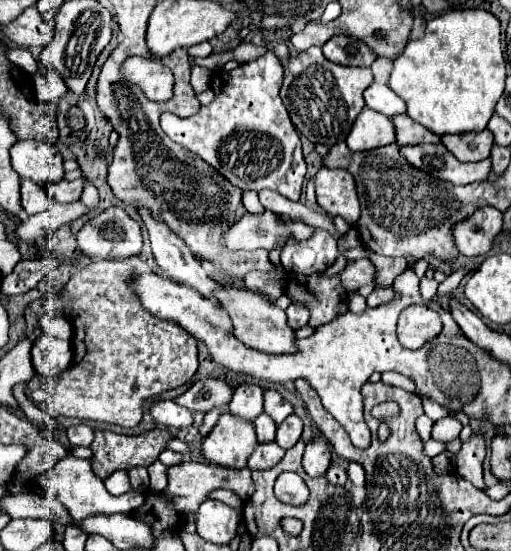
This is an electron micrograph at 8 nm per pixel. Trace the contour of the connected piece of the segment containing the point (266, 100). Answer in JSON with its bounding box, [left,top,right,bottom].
[161,51,307,201]

